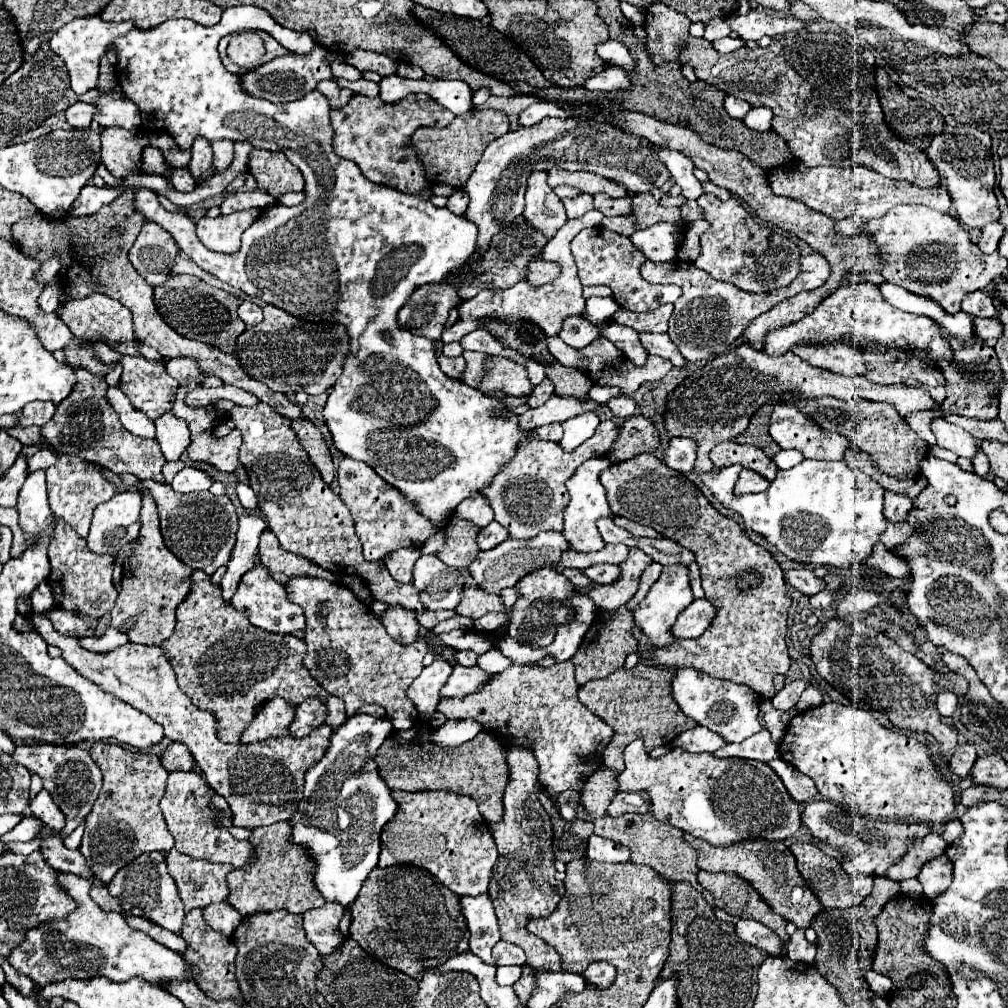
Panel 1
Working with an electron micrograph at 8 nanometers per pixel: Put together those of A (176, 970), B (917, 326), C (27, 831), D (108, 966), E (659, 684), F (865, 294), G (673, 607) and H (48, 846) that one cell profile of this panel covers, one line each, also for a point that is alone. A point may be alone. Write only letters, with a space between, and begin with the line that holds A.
A D
B F
C
E
G
H

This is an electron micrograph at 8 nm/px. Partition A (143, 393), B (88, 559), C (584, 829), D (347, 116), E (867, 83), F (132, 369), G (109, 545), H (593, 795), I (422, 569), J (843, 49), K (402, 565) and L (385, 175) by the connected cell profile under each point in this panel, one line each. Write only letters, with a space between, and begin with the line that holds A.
A F
B
C
D L
E J
G
H
I
K

